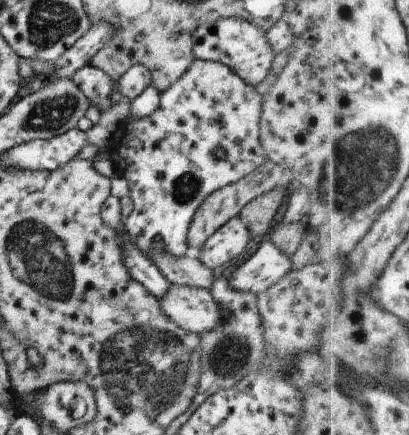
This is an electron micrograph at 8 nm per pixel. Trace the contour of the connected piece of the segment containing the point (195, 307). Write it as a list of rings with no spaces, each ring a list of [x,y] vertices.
[[[172,284],[165,296],[158,299],[163,314],[182,329],[200,334],[215,330],[227,320],[227,312],[221,309],[211,296],[210,290]]]

